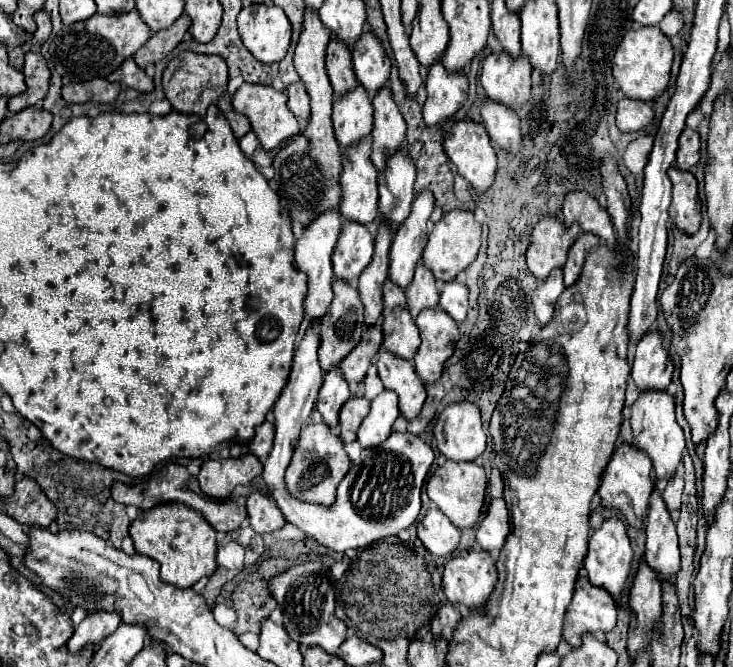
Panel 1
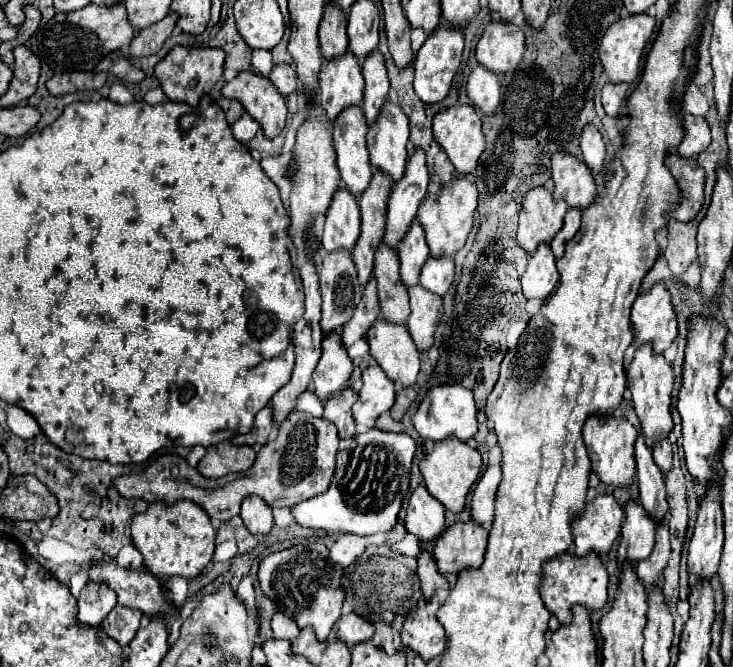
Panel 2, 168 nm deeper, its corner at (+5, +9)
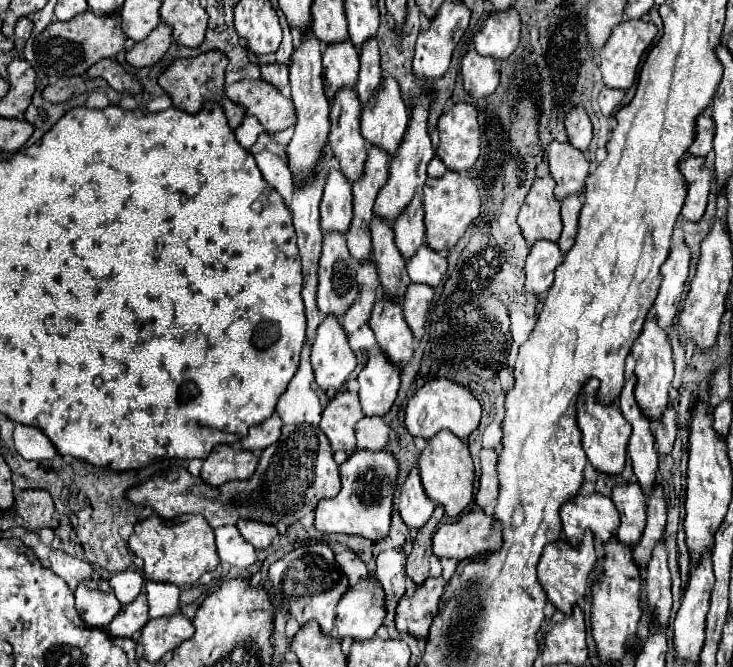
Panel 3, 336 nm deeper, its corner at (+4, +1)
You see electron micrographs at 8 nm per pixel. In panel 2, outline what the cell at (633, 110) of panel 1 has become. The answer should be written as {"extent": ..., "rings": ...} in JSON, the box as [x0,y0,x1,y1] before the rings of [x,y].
{"extent":[602,82,628,116],"rings":[[[614,82],[604,84],[602,106],[608,116],[616,116],[620,112],[620,108],[626,102],[626,92],[628,92],[628,84],[614,84]]]}

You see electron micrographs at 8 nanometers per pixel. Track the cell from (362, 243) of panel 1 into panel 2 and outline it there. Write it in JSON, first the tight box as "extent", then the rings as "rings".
{"extent":[322,188,360,252],"rings":[[[338,188],[332,196],[332,202],[326,212],[324,232],[322,232],[322,248],[332,252],[336,248],[352,250],[360,236],[360,208],[356,196],[346,188]]]}

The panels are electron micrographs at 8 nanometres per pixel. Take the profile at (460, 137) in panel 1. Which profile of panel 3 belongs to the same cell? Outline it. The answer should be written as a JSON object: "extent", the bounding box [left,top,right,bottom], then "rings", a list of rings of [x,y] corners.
{"extent":[437,104,481,172],"rings":[[[455,104],[439,118],[437,130],[441,138],[437,156],[453,172],[469,170],[481,150],[477,110],[471,104]]]}

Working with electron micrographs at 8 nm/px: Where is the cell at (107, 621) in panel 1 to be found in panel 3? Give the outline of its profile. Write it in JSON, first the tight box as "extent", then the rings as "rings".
{"extent":[75,580,121,628],"rings":[[[85,580],[75,590],[75,606],[91,628],[107,628],[121,604],[107,580]]]}

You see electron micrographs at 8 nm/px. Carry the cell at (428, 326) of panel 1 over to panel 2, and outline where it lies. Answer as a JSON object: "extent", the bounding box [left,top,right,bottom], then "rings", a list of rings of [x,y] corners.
{"extent":[406,284,442,350],"rings":[[[420,284],[408,288],[410,296],[410,316],[406,326],[418,350],[426,350],[434,342],[434,330],[442,316],[442,300],[438,294],[428,292]]]}

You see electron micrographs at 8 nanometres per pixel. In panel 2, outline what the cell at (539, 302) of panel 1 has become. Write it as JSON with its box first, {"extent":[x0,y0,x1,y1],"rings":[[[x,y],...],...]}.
{"extent":[522,244,558,298],"rings":[[[540,244],[528,258],[526,272],[522,276],[522,292],[526,298],[548,298],[558,284],[558,270],[548,244]]]}

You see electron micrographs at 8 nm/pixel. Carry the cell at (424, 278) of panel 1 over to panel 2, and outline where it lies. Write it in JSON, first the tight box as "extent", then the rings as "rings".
{"extent":[398,218,428,286],"rings":[[[414,218],[408,232],[398,244],[398,258],[400,258],[400,276],[406,286],[418,284],[420,268],[424,266],[424,258],[428,258],[428,244],[424,238],[424,228]]]}

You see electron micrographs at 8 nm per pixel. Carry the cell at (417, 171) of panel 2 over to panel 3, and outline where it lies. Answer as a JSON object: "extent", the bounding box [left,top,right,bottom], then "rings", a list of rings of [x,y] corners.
{"extent":[375,96,435,222],"rings":[[[423,96],[421,100],[417,100],[417,108],[411,112],[411,122],[409,122],[409,128],[401,142],[401,148],[399,148],[397,156],[391,160],[389,180],[387,180],[385,188],[381,188],[381,192],[375,200],[375,216],[385,222],[397,220],[397,216],[401,216],[401,212],[409,206],[409,200],[413,200],[417,188],[423,186],[427,180],[427,164],[435,156],[429,134],[427,134],[427,112],[429,112],[429,98]]]}

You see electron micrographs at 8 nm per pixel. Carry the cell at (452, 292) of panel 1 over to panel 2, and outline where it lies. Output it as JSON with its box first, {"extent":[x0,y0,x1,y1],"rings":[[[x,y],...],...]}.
{"extent":[420,256,454,296],"rings":[[[428,256],[428,260],[424,262],[424,268],[420,270],[420,286],[424,286],[426,290],[444,296],[448,292],[448,288],[454,282],[454,262],[448,256],[440,256],[440,258],[432,258]]]}

